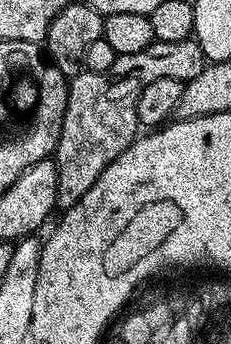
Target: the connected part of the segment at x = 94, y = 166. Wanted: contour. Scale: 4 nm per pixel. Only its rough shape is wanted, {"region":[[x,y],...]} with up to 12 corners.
{"region":[[154,39],[68,82],[58,210],[138,136],[147,83],[207,64],[195,39]]}

